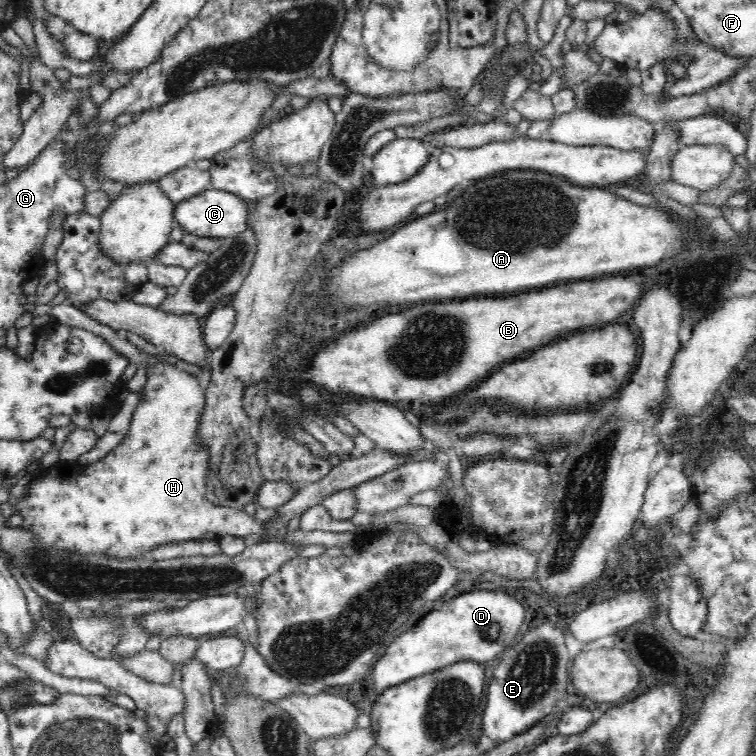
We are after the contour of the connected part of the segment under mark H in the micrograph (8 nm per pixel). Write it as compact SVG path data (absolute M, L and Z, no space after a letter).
M155 363L146 366L147 384L144 388L140 406L136 406L134 416L132 416L132 424L130 424L129 431L126 433L124 440L116 447L113 448L104 458L86 464L84 466L76 466L72 461L59 461L50 468L40 469L39 475L33 481L29 495L19 498L17 501L12 501L16 513L22 515L22 529L34 533L36 541L42 543L44 547L56 547L56 549L66 549L70 552L78 552L82 555L108 555L114 559L135 559L144 556L149 556L148 552L161 544L170 544L170 542L182 542L182 540L195 540L195 539L220 539L226 535L238 536L243 538L257 538L264 536L264 523L257 521L254 516L250 516L245 510L238 510L230 508L229 506L214 506L206 498L206 480L207 472L209 471L209 452L205 448L203 442L199 442L197 438L197 428L200 425L200 416L206 408L205 390L200 388L198 380L194 375L188 372L176 369L174 364L168 363Z

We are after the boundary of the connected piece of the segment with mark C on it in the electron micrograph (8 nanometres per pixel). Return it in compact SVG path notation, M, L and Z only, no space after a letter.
M204 189L188 200L176 204L174 218L178 220L181 228L188 233L201 237L236 236L244 232L251 222L251 205L235 194L216 189Z

